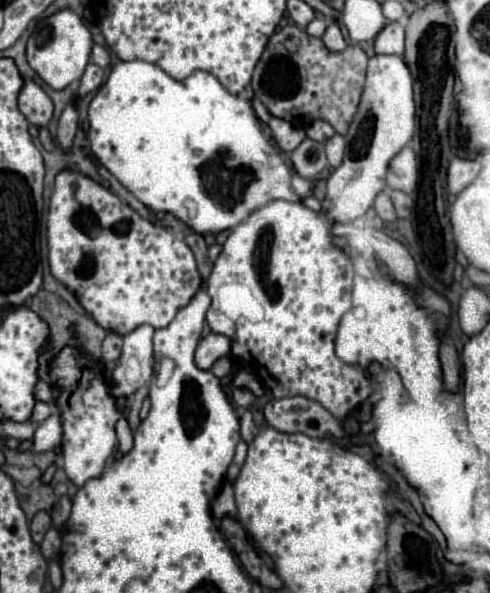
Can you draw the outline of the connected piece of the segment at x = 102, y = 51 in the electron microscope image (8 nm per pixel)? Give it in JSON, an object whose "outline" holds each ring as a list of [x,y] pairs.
{"outline":[[[93,45],[91,61],[93,61],[93,63],[97,63],[99,67],[107,67],[107,65],[111,63],[111,57],[109,57],[107,47],[103,47],[103,45]]]}

